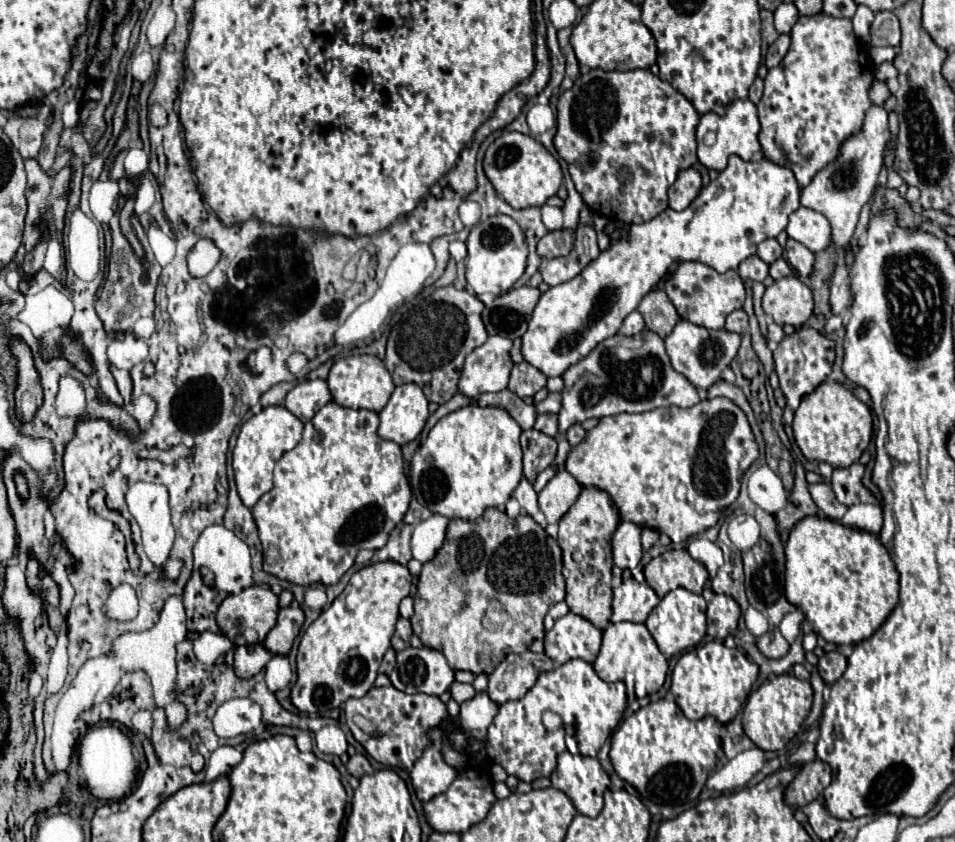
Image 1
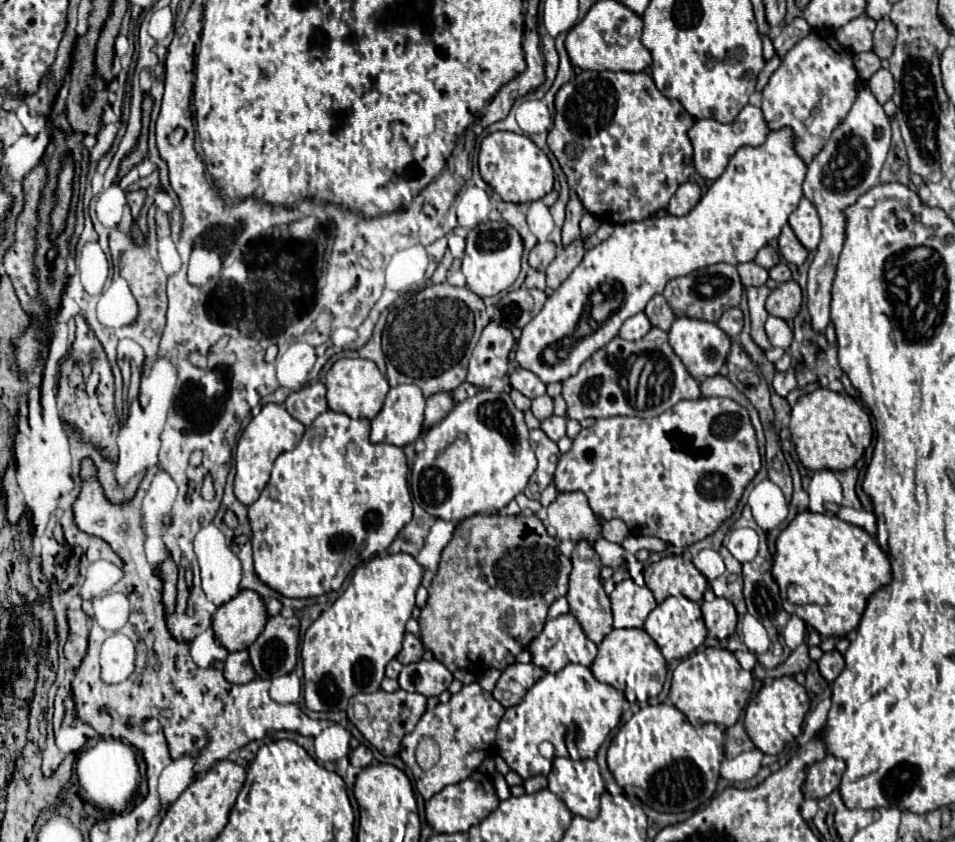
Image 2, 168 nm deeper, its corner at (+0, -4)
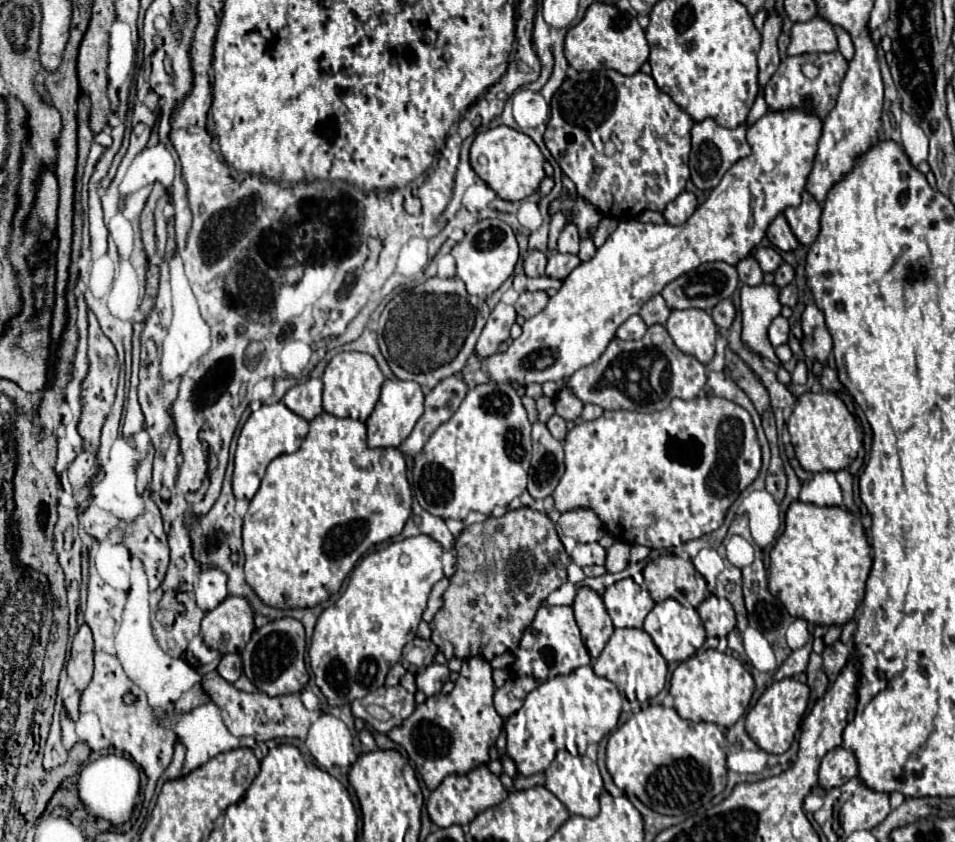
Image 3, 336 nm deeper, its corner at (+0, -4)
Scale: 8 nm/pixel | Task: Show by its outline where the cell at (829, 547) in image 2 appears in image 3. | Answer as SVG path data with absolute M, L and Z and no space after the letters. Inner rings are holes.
M793 502L785 514L785 530L771 548L769 590L777 596L793 618L803 618L817 626L843 626L855 618L855 610L865 596L865 580L873 564L871 548L863 524L843 508L819 508Z

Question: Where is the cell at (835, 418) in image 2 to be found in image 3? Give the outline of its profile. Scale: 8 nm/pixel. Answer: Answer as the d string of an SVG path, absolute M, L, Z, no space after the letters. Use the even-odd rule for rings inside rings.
M805 392L797 398L789 420L789 434L795 446L795 456L799 464L809 472L823 470L843 470L849 468L863 446L863 428L855 416L847 410L845 402L833 392Z

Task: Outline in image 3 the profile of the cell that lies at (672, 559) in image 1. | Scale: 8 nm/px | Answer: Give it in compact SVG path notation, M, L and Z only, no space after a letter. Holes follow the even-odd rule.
M663 554L643 570L645 588L655 602L675 598L689 606L699 606L707 596L705 578L693 568L691 560L675 554Z

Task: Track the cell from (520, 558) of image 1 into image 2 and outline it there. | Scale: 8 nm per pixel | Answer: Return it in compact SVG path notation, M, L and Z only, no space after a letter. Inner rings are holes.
M535 514L471 516L457 524L453 540L443 550L437 576L429 586L427 606L419 616L419 638L451 672L457 668L473 674L483 674L489 668L505 670L529 640L541 634L549 606L567 594L569 572L571 560L561 554L559 542L547 534Z

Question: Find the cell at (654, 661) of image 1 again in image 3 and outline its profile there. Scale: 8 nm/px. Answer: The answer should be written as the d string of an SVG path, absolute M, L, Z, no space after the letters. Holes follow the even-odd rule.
M621 628L621 630L613 632L613 636L609 638L601 656L597 660L593 660L593 672L601 678L607 678L617 688L621 688L621 694L624 694L629 701L645 702L649 698L655 698L663 690L667 680L668 665L665 658L659 654L655 642L651 640L651 636L645 630ZM627 668L631 674L627 672ZM617 678L621 678L621 682Z

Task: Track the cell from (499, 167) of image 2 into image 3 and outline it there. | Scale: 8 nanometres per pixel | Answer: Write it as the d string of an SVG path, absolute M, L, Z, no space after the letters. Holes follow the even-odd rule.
M497 126L477 134L477 138L471 144L469 158L477 176L485 180L487 186L493 188L499 198L509 202L519 202L529 198L539 190L539 184L545 178L545 170L543 170L545 158L539 146L527 134L517 132L509 126Z

